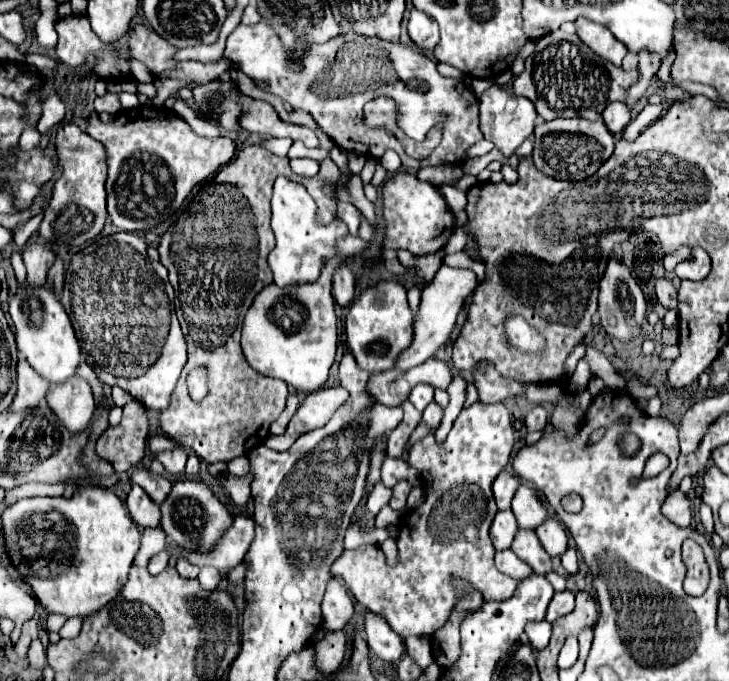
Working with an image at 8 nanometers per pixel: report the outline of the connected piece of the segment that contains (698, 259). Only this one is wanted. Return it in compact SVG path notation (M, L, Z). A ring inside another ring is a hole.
M695 246L691 250L691 260L685 260L685 262L679 262L677 268L675 268L675 274L681 278L681 280L703 280L706 278L711 270L711 258L709 254Z

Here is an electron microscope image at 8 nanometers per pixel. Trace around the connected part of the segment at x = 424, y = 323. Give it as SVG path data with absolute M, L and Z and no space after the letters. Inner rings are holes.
M443 264L439 268L439 272L435 274L433 282L429 286L423 288L421 292L421 306L419 306L419 320L415 322L415 340L411 344L409 350L405 350L399 356L397 368L401 370L409 370L417 364L423 364L427 358L431 358L435 354L435 350L447 342L453 326L455 326L455 318L465 302L465 298L475 290L477 286L477 276L473 270L467 268L453 268Z

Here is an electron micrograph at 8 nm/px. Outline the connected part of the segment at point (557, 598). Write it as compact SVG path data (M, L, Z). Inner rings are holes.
M565 590L565 592L557 592L549 604L549 610L547 610L547 622L555 622L567 614L571 614L575 608L575 594Z

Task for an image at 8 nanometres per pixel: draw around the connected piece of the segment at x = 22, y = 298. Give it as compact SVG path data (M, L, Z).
M25 284L9 300L9 314L15 324L17 348L27 358L31 368L39 372L39 376L43 376L51 384L61 384L75 374L75 368L79 364L79 342L65 308L51 288Z

